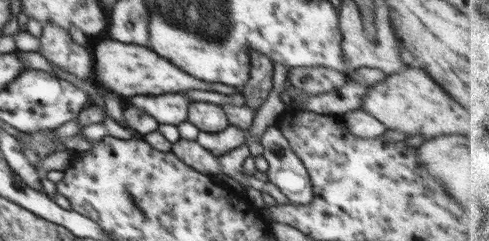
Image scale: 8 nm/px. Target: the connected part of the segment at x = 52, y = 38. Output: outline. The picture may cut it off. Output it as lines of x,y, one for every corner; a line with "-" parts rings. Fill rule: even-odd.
50,22
40,26
39,52
54,66
73,73
81,81
92,80
91,45
82,46
74,42
68,28
62,28
62,26

